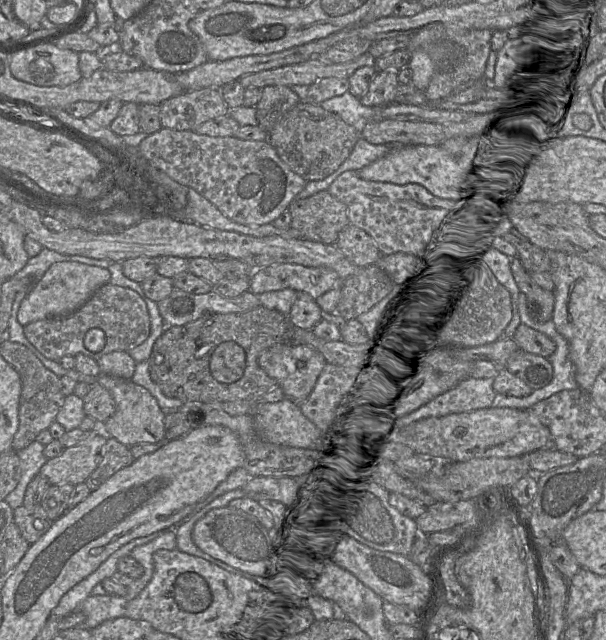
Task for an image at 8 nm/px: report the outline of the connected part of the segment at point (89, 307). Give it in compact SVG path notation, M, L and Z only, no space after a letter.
M107 283L73 313L31 322L23 331L47 359L58 361L64 356L84 354L97 361L107 353L128 352L141 345L150 334L150 316L145 302L135 291Z

